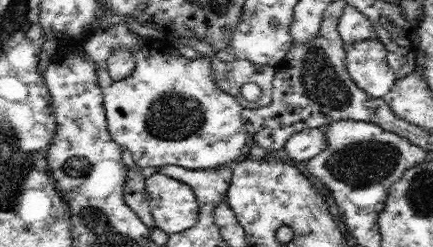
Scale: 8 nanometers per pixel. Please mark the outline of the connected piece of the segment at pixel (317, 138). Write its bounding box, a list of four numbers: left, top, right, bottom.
[283,128,327,162]

